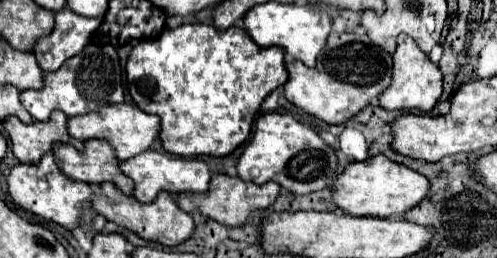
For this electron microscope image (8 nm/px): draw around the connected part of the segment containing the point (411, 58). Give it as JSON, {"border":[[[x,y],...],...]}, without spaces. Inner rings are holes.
{"border":[[[401,34],[397,38],[397,50],[393,54],[393,80],[391,86],[379,96],[379,106],[385,110],[423,110],[431,112],[433,106],[437,104],[439,96],[443,92],[443,82],[441,82],[441,72],[439,68],[423,54],[413,38],[407,38]]]}

